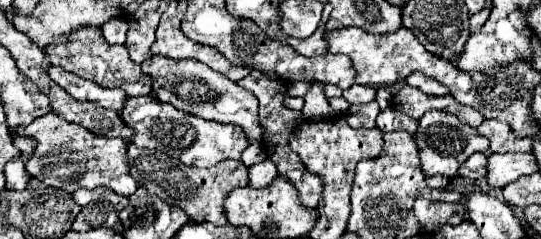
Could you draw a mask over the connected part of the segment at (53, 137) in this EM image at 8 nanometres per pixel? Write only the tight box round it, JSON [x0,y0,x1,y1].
[18,112,138,196]

